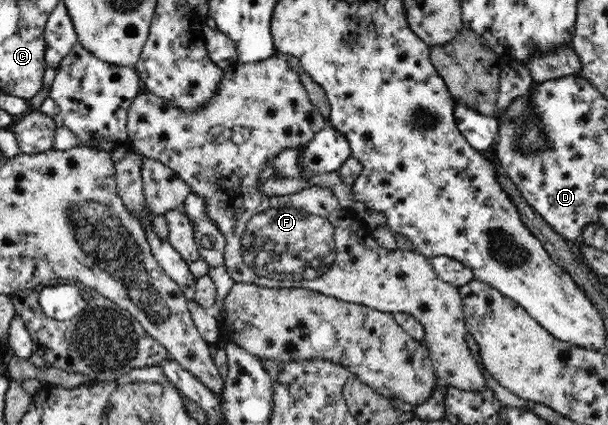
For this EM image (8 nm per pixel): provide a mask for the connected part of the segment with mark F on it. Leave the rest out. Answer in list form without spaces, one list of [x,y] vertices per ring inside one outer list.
[[[279,53],[274,54],[260,63],[246,63],[246,65],[235,65],[224,70],[222,81],[218,84],[218,89],[215,94],[205,103],[205,106],[196,108],[192,111],[180,110],[178,106],[172,102],[158,97],[150,92],[138,94],[132,105],[129,107],[127,115],[127,131],[129,136],[129,145],[136,151],[141,152],[142,155],[158,160],[164,165],[171,167],[180,179],[183,179],[190,188],[190,191],[205,199],[202,205],[203,210],[208,214],[210,221],[223,233],[226,240],[224,250],[224,263],[230,278],[235,283],[250,283],[262,287],[276,287],[276,288],[305,288],[310,291],[317,291],[319,294],[335,297],[336,299],[355,303],[358,305],[365,305],[372,309],[383,311],[386,313],[409,313],[413,315],[422,325],[424,330],[424,345],[430,352],[430,359],[434,366],[435,374],[438,381],[452,387],[457,387],[462,390],[478,391],[486,387],[486,380],[482,376],[482,371],[478,366],[478,362],[474,360],[468,344],[464,340],[467,329],[465,326],[464,312],[462,311],[462,300],[460,300],[460,292],[455,285],[446,283],[438,278],[435,273],[429,258],[418,253],[418,251],[384,249],[380,246],[376,239],[374,239],[373,231],[368,228],[365,222],[356,218],[356,212],[353,209],[348,210],[340,206],[336,195],[332,189],[320,185],[312,185],[305,187],[293,193],[292,195],[266,197],[260,192],[258,186],[258,177],[261,177],[262,171],[274,161],[274,157],[282,150],[294,150],[297,148],[304,148],[310,141],[327,125],[327,119],[314,107],[306,88],[302,85],[300,77],[296,71],[288,64],[285,55]]]

